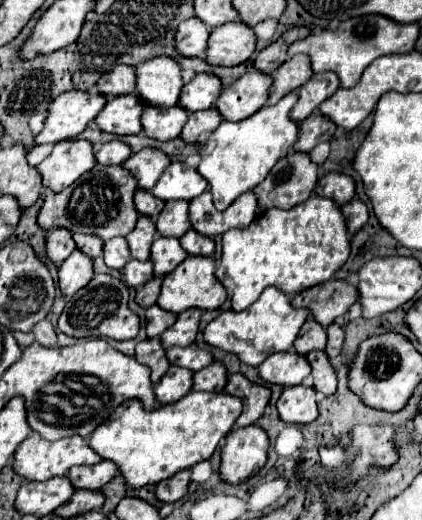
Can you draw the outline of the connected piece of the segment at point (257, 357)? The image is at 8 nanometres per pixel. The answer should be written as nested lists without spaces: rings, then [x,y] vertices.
[[[268,288],[248,310],[242,310],[242,312],[230,310],[214,318],[204,328],[204,342],[208,346],[236,354],[248,366],[260,366],[270,354],[286,352],[292,348],[298,336],[298,330],[306,318],[308,318],[308,312],[304,308],[294,310],[290,304],[290,298],[284,296],[284,292],[276,288]]]

